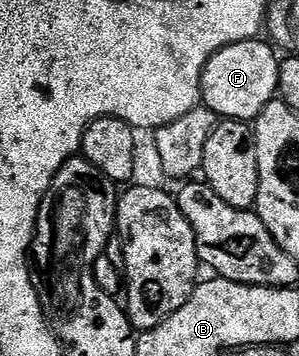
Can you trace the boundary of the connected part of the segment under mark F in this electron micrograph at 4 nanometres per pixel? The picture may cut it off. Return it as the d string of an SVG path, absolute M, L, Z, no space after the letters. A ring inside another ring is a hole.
M263 38L237 42L217 50L203 71L201 100L205 107L224 120L256 120L269 101L276 99L279 91L281 56L274 50Z

